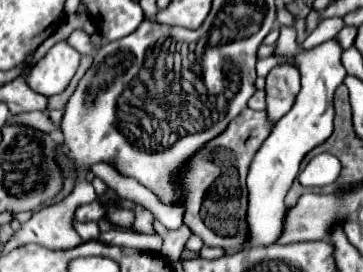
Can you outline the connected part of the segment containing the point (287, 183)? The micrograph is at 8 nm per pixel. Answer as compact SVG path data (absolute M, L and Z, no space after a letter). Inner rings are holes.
M280 28L280 38L274 48L274 56L292 56L302 74L302 90L296 98L290 112L276 122L272 134L266 138L262 148L252 160L248 172L248 226L250 226L250 242L248 246L268 246L280 238L284 232L284 196L288 194L294 178L298 176L302 158L328 140L332 134L332 118L334 106L332 98L336 88L342 84L346 70L342 66L342 46L336 38L322 42L312 50L304 50L296 42L296 30Z

